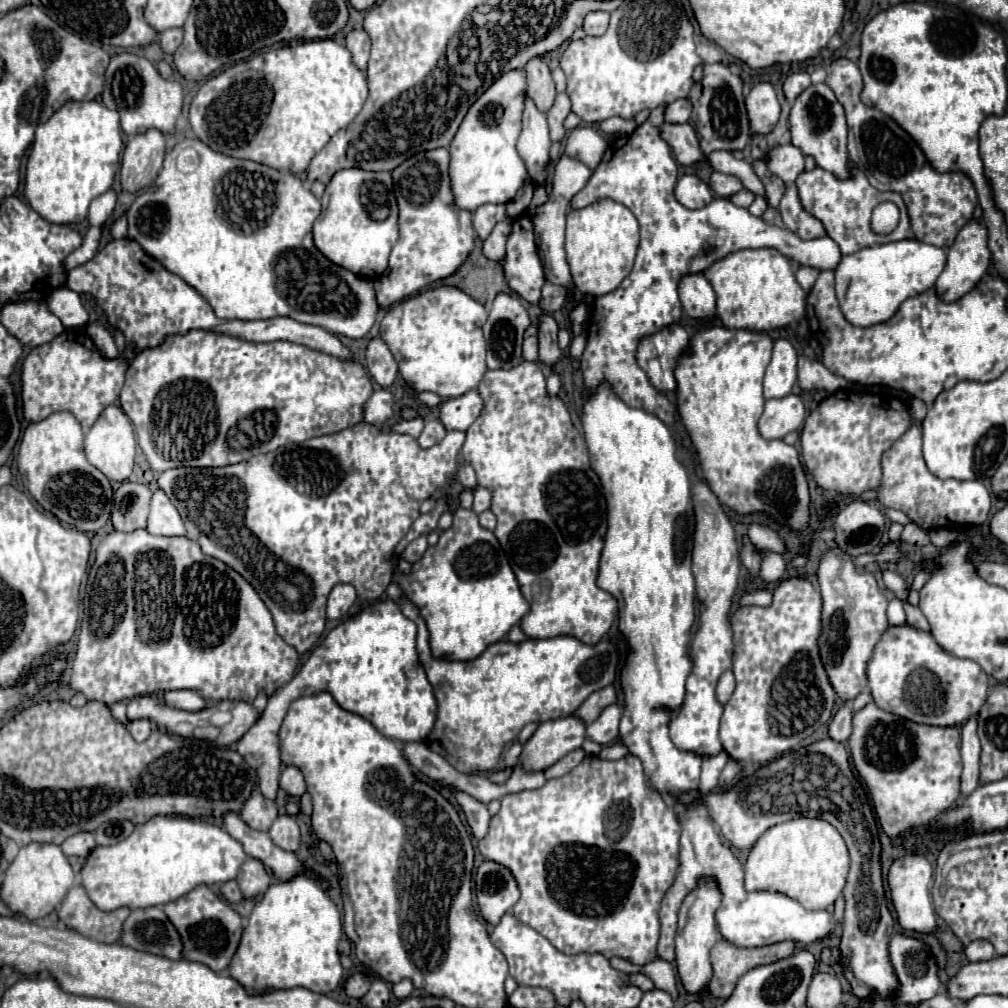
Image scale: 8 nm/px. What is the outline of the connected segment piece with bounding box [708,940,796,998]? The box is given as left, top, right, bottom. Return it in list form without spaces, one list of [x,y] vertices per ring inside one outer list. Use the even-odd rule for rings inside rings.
[[[720,940],[710,950],[710,964],[714,972],[714,980],[708,984],[708,992],[716,998],[728,998],[742,974],[750,968],[772,964],[780,958],[788,958],[794,954],[796,944],[790,940],[776,942],[762,948],[738,948],[726,940]],[[720,984],[720,986],[716,986]]]

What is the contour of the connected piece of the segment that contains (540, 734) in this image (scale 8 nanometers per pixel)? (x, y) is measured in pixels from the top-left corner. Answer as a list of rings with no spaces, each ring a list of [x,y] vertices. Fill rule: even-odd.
[[[576,714],[556,720],[546,720],[538,726],[534,736],[522,750],[522,762],[528,770],[546,770],[568,752],[582,746],[586,738],[586,724]]]

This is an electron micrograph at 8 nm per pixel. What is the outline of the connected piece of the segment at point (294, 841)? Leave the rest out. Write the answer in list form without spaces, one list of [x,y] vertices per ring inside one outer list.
[[[280,814],[272,822],[272,826],[268,830],[268,836],[272,838],[272,842],[278,848],[288,850],[288,852],[294,852],[300,846],[300,830],[298,830],[298,824],[288,814]]]

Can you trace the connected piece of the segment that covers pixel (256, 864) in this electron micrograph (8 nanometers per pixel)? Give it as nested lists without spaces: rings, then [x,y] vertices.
[[[250,858],[240,868],[236,882],[238,882],[244,898],[254,898],[254,896],[266,892],[266,888],[270,886],[270,874],[266,872],[266,868],[260,860]]]

